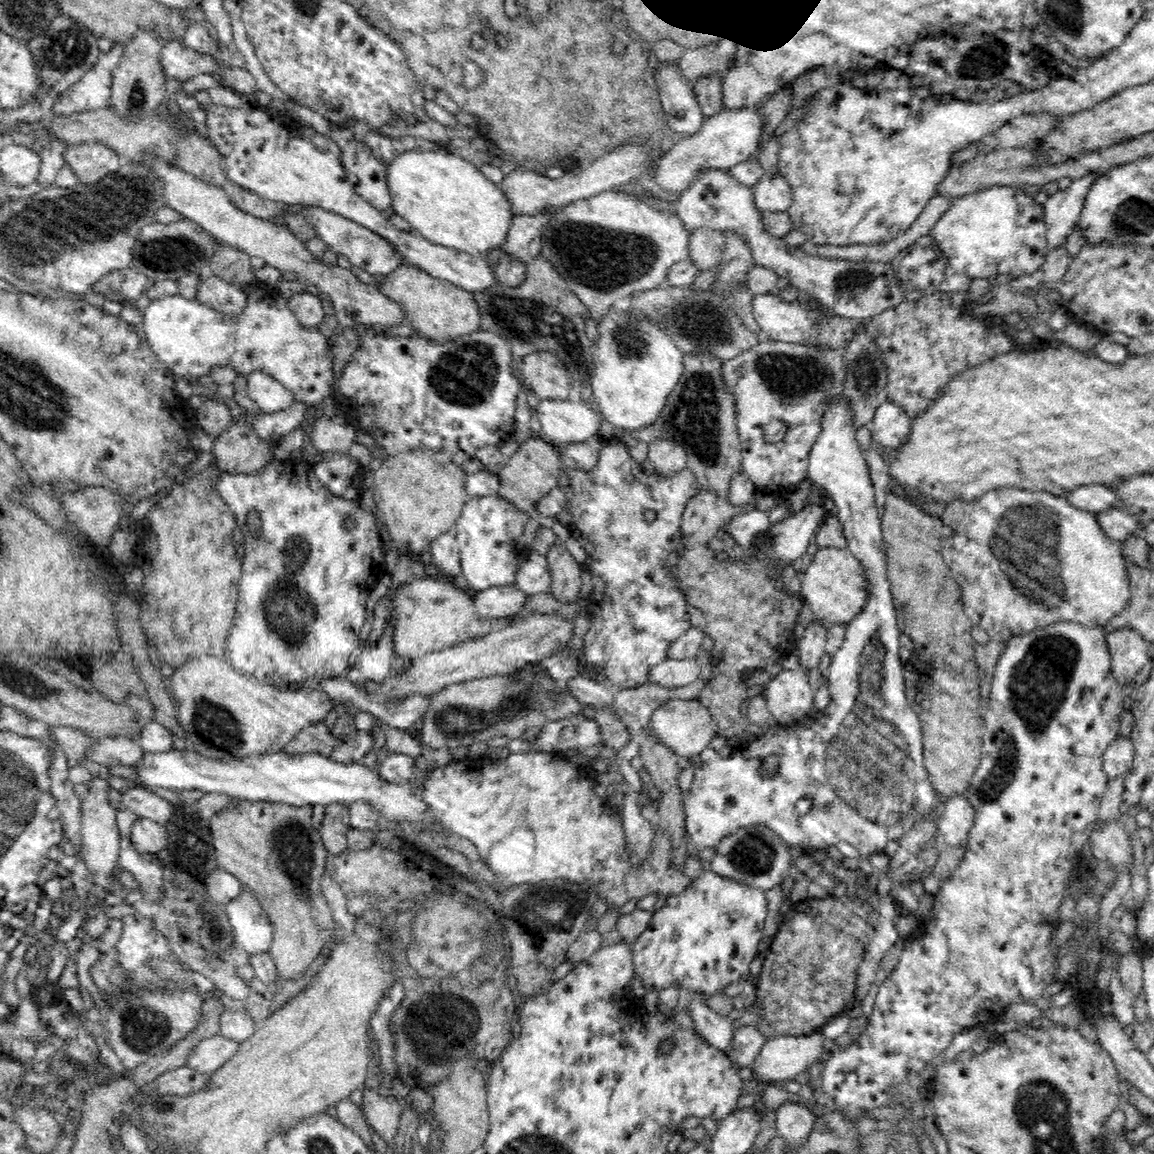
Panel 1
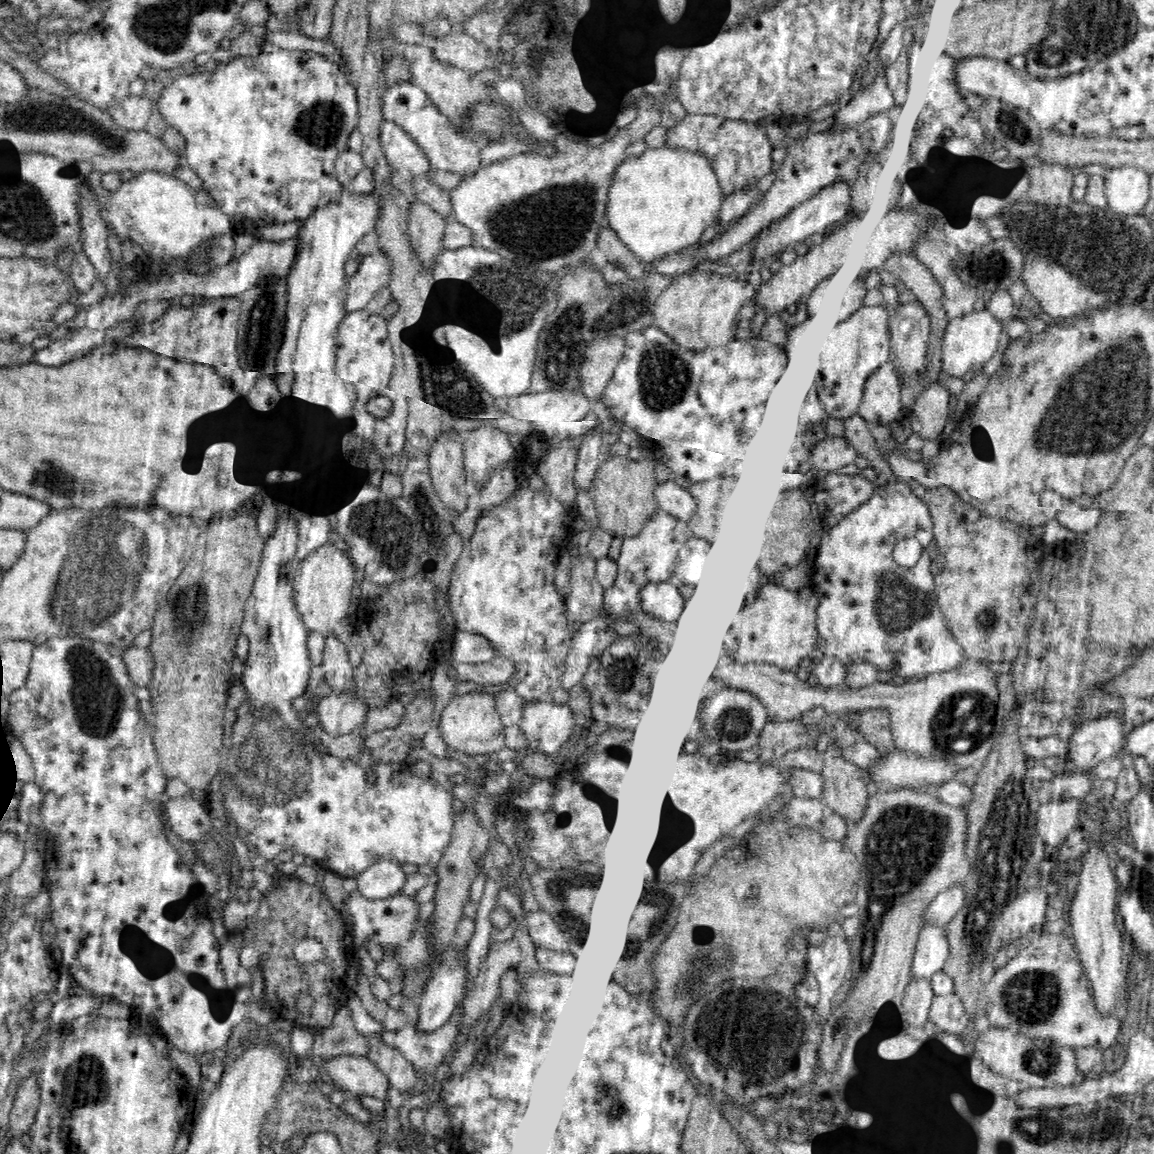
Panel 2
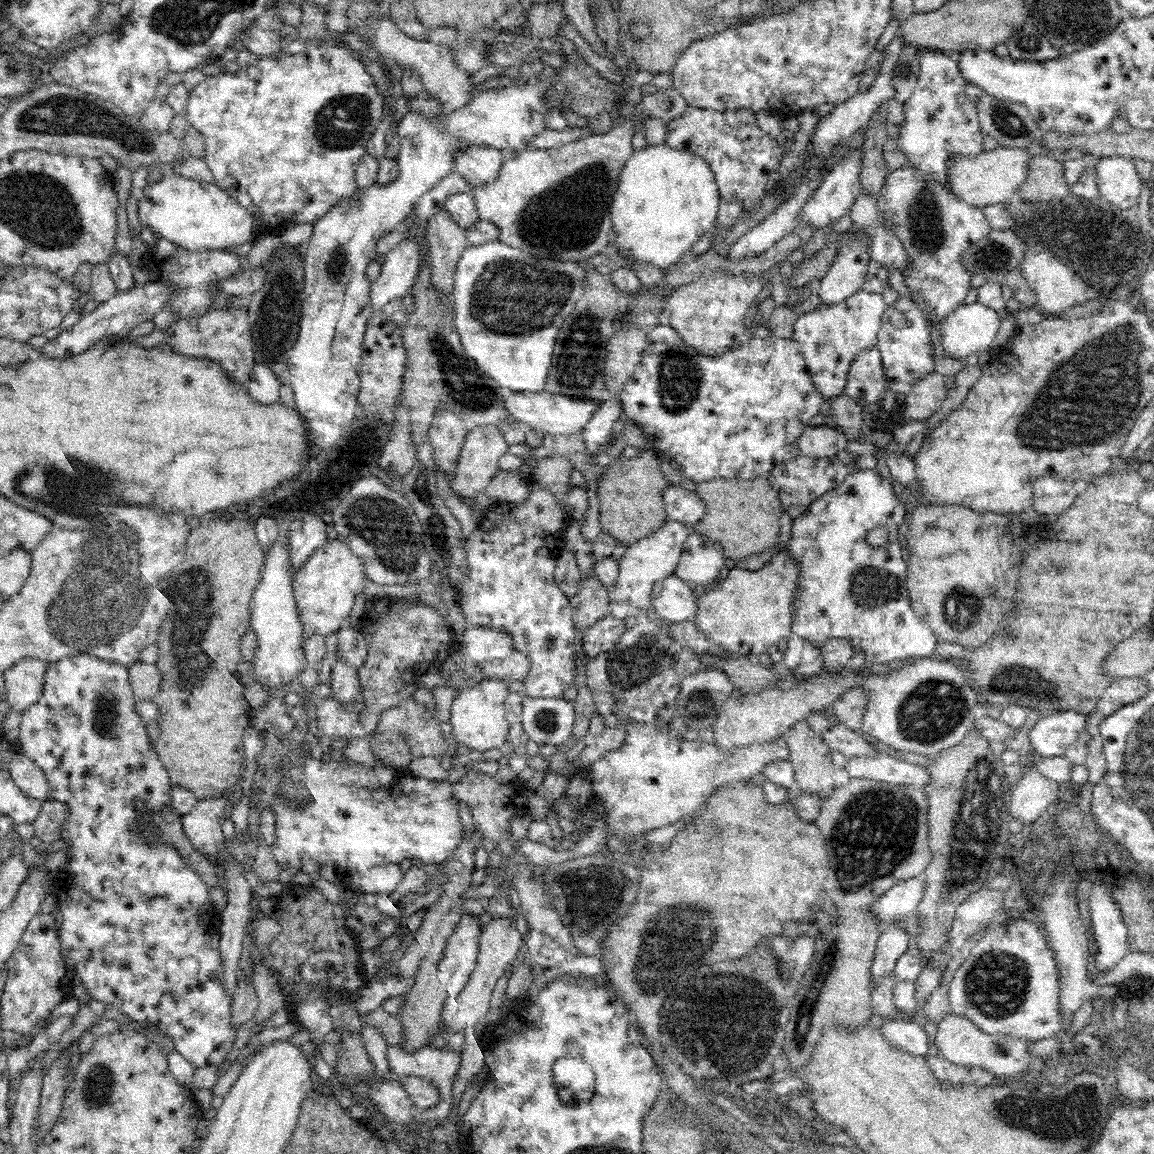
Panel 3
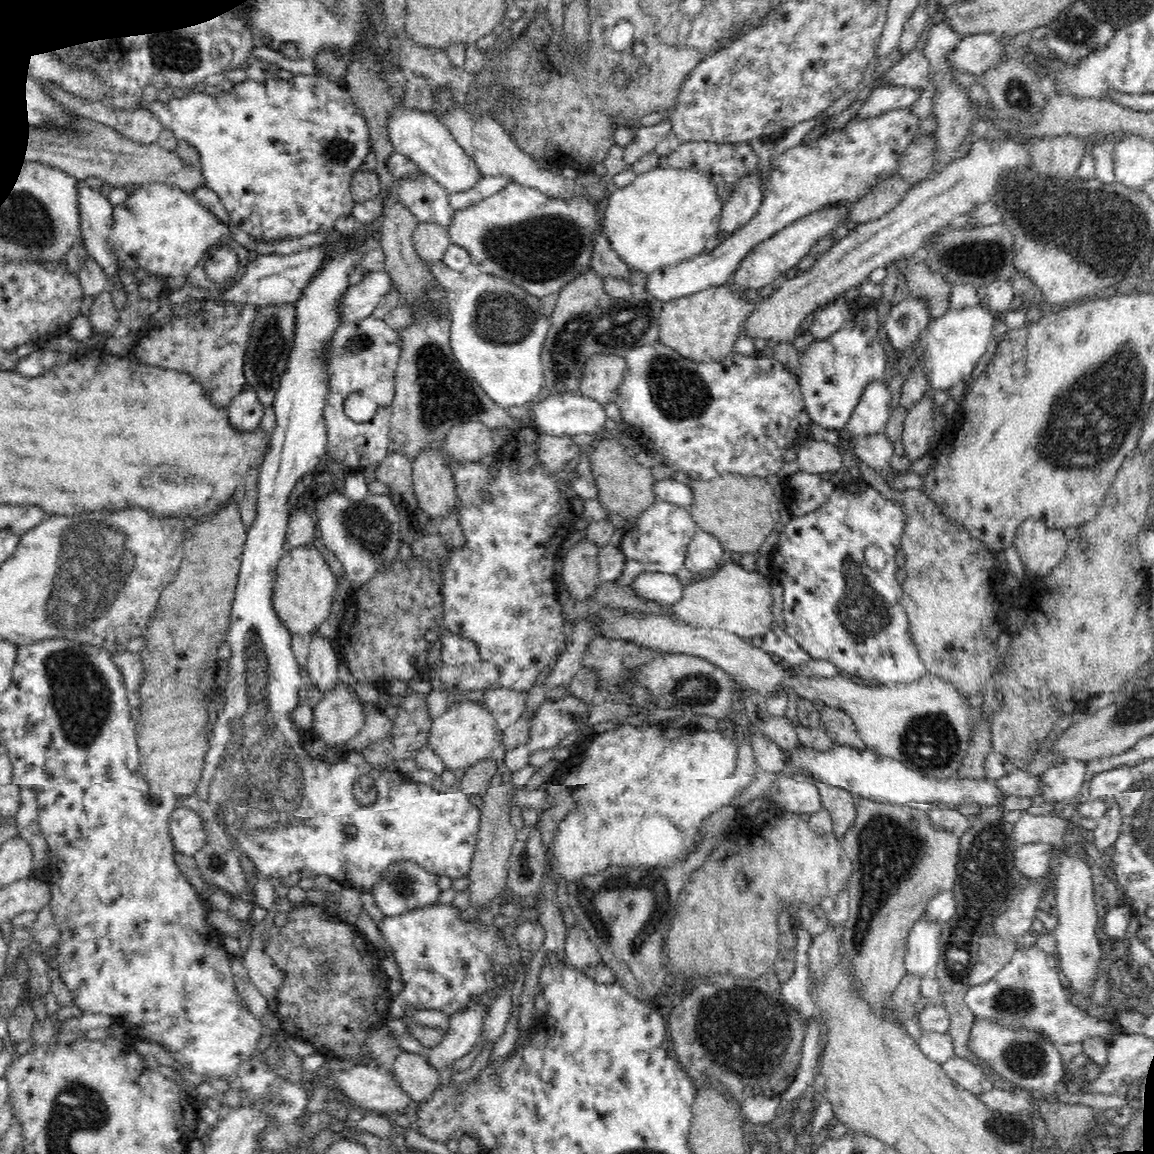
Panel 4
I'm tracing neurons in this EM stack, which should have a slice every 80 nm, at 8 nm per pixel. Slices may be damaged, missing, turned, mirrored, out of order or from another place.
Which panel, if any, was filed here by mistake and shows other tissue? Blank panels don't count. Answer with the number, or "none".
none

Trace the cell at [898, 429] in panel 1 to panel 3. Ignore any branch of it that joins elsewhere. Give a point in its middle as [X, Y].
[264, 386]

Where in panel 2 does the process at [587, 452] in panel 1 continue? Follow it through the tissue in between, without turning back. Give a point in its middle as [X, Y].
[558, 468]

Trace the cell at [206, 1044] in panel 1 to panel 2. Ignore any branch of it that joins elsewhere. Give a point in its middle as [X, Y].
[983, 1080]

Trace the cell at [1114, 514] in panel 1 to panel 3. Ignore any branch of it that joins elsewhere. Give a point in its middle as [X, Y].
[7, 576]

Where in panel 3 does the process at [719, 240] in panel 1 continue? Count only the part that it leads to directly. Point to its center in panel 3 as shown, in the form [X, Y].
[446, 241]

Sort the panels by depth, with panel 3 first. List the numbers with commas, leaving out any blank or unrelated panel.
3, 2, 4, 1

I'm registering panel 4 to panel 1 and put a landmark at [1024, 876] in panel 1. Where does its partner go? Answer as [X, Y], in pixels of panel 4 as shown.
[107, 882]

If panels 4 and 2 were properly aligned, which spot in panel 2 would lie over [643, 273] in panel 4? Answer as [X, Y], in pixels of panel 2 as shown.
[646, 250]

